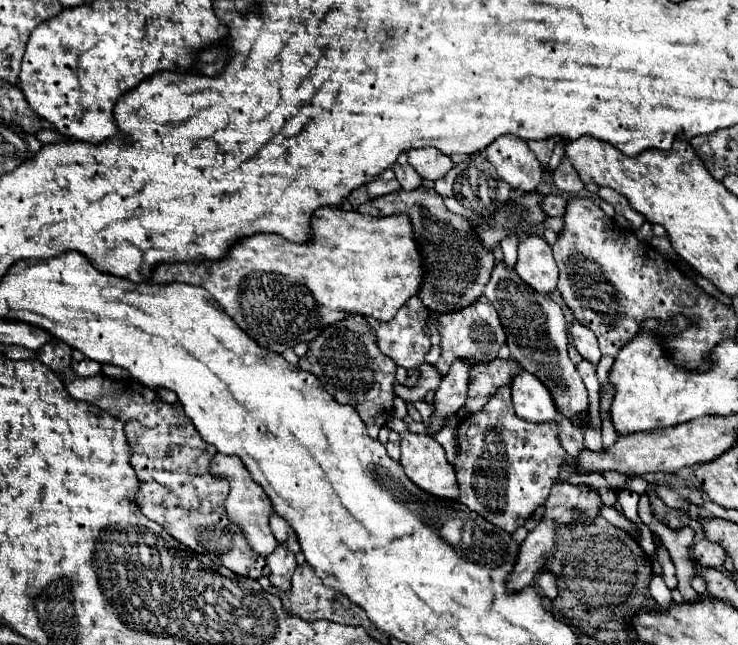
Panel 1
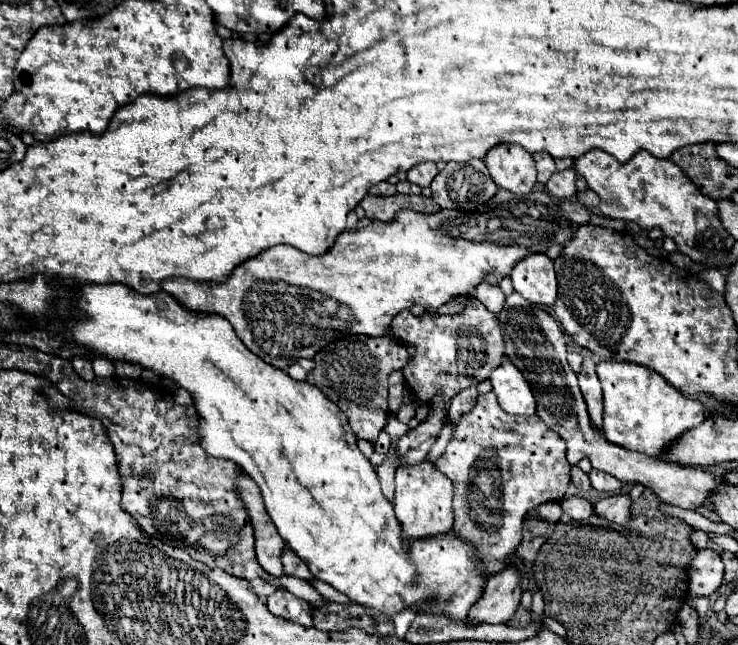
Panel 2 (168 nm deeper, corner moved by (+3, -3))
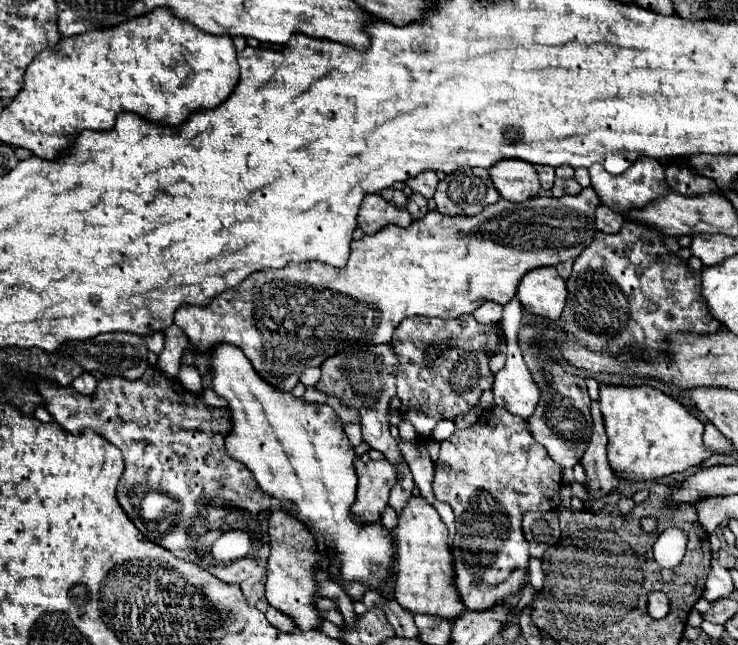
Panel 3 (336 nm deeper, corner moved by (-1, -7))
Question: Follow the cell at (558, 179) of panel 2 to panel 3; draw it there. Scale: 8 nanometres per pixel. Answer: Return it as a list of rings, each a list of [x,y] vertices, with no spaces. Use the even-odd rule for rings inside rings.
[[[556,178],[554,182],[554,188],[552,188],[552,196],[560,198],[562,194],[578,194],[582,190],[582,186],[576,182],[576,178]]]

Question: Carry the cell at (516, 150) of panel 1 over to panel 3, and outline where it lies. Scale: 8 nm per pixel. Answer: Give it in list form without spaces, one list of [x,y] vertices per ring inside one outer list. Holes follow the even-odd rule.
[[[518,158],[500,160],[488,172],[490,172],[492,184],[496,186],[496,190],[504,200],[524,202],[536,196],[540,190],[538,172],[530,162],[524,162]]]

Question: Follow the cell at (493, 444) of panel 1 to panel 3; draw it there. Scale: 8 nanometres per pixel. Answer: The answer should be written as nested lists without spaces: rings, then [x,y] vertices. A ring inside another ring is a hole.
[[[494,406],[482,416],[482,422],[468,430],[456,430],[448,440],[440,442],[440,458],[434,464],[434,494],[440,502],[452,506],[456,514],[454,568],[456,588],[466,608],[488,610],[500,600],[510,600],[522,586],[528,570],[528,542],[522,536],[522,516],[528,510],[558,510],[560,506],[562,468],[548,456],[544,446],[532,438],[528,422]]]

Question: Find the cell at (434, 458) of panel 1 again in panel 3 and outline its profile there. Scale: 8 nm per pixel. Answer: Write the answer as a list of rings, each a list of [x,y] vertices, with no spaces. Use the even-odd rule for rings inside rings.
[[[412,496],[400,512],[396,526],[398,548],[398,576],[394,586],[396,600],[410,612],[438,614],[442,618],[456,618],[464,604],[452,584],[452,554],[448,550],[448,528],[432,504],[422,496]]]

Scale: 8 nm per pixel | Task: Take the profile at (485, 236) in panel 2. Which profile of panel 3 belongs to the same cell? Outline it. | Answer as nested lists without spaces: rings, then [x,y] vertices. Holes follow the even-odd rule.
[[[588,186],[584,188],[580,194],[572,196],[572,194],[564,194],[562,198],[552,198],[552,196],[536,196],[536,198],[528,198],[524,202],[508,202],[508,200],[498,200],[496,204],[484,208],[480,214],[476,216],[444,216],[438,210],[428,212],[424,218],[414,220],[408,228],[396,226],[396,224],[388,224],[386,228],[382,228],[378,234],[372,236],[362,236],[360,240],[352,242],[352,252],[350,258],[346,262],[344,268],[334,268],[322,262],[302,262],[302,264],[286,264],[284,268],[268,268],[268,270],[260,270],[250,274],[238,288],[226,290],[224,294],[220,294],[216,300],[212,300],[208,306],[192,306],[192,304],[182,304],[176,310],[174,316],[174,324],[180,326],[184,330],[184,334],[188,336],[190,344],[194,350],[210,350],[214,344],[220,342],[230,342],[236,344],[238,348],[242,348],[242,352],[248,356],[248,360],[254,364],[256,372],[260,376],[264,376],[270,384],[282,388],[282,390],[292,390],[300,378],[300,374],[310,368],[310,366],[320,366],[326,358],[342,352],[342,350],[350,350],[356,344],[384,344],[390,342],[396,326],[408,318],[408,316],[438,316],[438,318],[458,318],[462,314],[472,314],[476,308],[480,308],[484,302],[494,300],[498,304],[506,304],[516,296],[516,286],[520,282],[520,278],[534,268],[540,266],[556,266],[558,262],[576,258],[590,242],[578,242],[578,230],[584,230],[592,224],[594,220],[594,210],[600,206],[600,200],[596,198],[596,192]]]

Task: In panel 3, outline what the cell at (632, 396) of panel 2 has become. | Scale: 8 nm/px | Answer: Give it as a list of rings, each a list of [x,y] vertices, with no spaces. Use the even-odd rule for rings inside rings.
[[[600,384],[600,404],[608,432],[608,460],[622,480],[654,480],[678,474],[712,456],[704,450],[704,424],[658,388]]]

